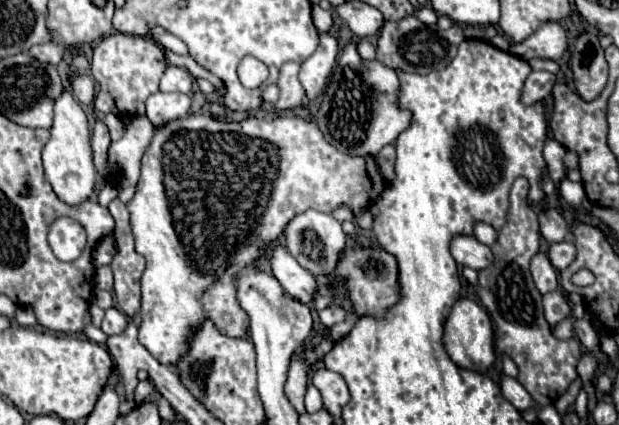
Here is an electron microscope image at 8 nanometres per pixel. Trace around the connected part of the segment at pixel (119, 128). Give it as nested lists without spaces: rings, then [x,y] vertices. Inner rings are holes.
[[[105,114],[103,116],[103,122],[107,124],[109,128],[109,134],[111,134],[111,140],[119,140],[125,132],[125,124],[121,122],[121,118],[117,118],[115,114]]]

